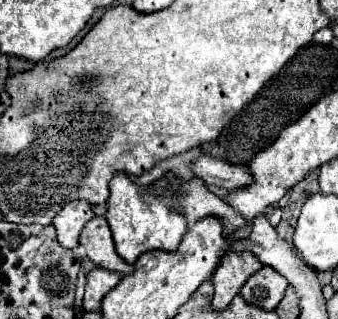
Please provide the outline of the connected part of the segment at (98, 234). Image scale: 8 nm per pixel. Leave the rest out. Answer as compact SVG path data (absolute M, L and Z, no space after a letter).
M96 215L92 221L86 223L86 227L84 227L82 235L80 235L80 245L84 247L88 259L98 267L118 271L122 275L134 271L134 263L126 263L116 253L108 221L102 215Z

